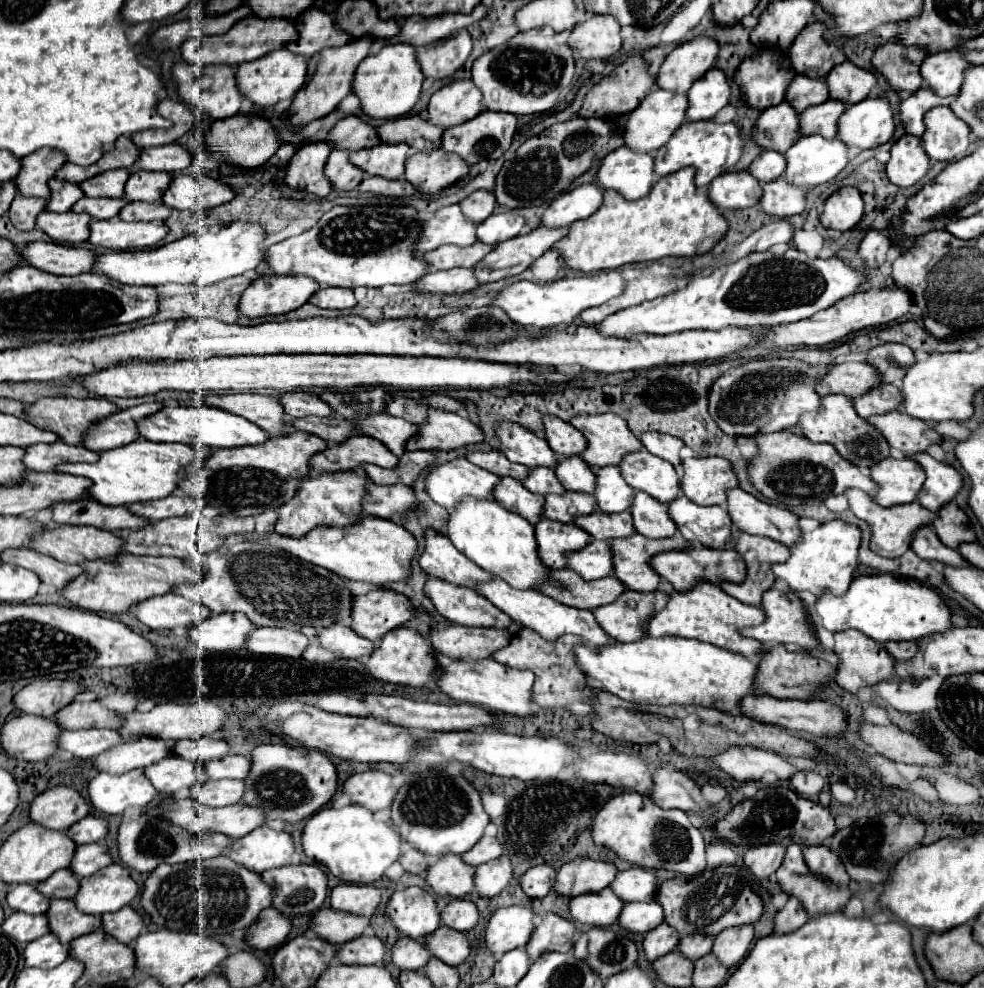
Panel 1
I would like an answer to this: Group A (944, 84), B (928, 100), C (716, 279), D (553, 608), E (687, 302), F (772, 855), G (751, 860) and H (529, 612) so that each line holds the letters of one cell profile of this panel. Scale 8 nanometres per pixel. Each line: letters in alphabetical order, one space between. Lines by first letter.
A
B
C E
D H
F G

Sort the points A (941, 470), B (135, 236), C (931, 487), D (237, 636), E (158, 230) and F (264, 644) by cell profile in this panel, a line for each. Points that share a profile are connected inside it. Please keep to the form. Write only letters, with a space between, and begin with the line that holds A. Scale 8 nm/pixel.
A C
B E
D
F

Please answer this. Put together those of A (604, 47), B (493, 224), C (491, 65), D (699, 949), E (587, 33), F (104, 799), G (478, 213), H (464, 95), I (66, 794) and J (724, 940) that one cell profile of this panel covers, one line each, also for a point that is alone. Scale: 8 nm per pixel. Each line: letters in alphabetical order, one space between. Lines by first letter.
A E
B
C
D
F
G
H
I
J

